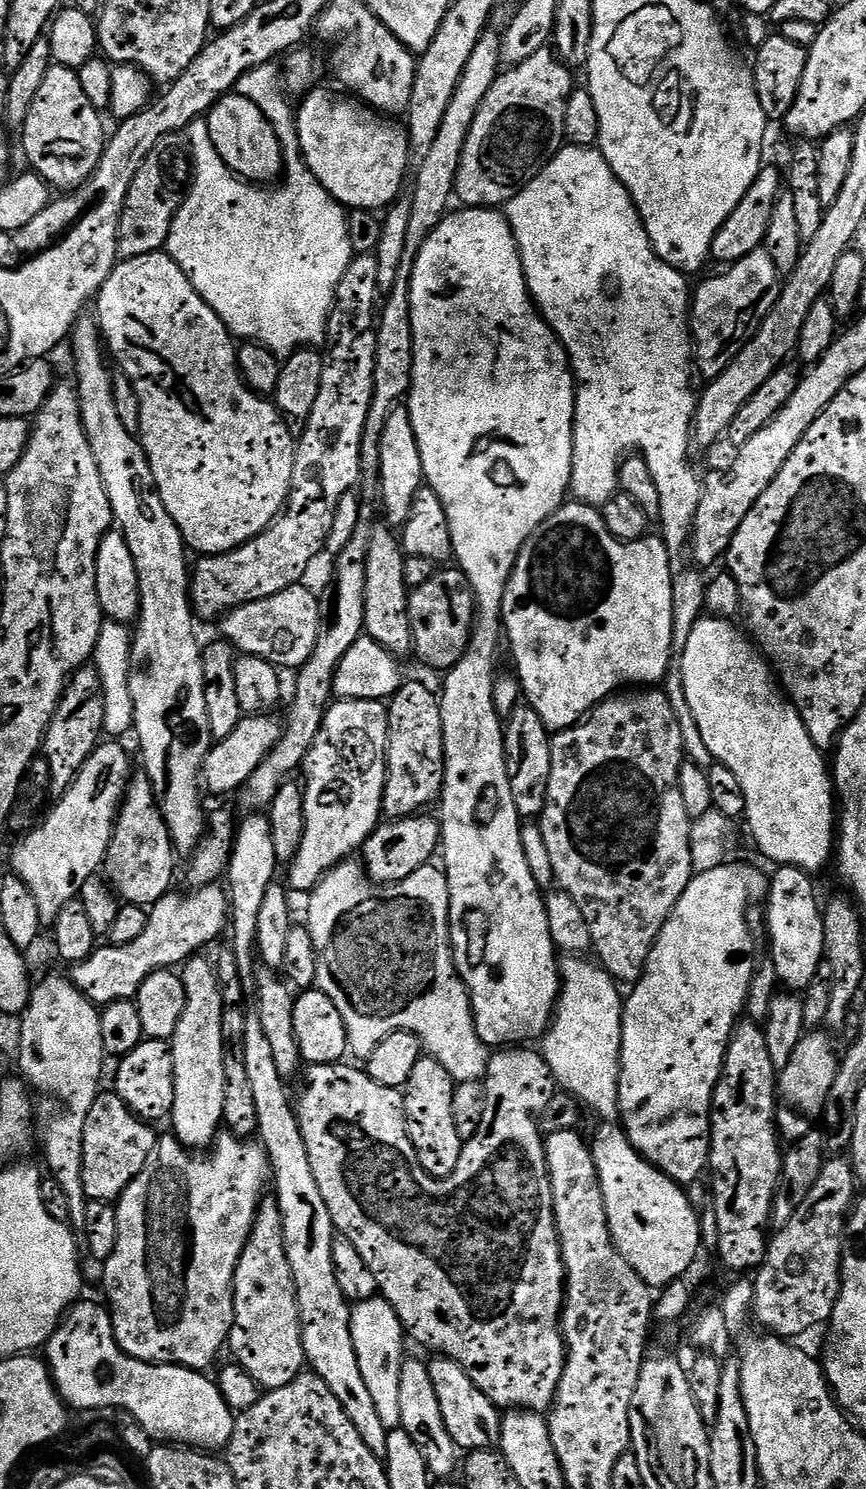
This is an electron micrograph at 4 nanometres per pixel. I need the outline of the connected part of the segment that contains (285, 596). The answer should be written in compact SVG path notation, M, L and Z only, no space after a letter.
M303 583L290 586L270 598L250 602L241 608L234 608L219 621L223 639L227 640L237 653L246 656L260 656L277 669L298 670L310 658L317 644L320 629L319 597Z

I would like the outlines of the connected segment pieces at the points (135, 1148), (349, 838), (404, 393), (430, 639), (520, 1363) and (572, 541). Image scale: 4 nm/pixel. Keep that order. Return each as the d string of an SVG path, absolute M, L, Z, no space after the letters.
M101 1090L86 1114L86 1130L82 1142L82 1186L88 1200L119 1201L120 1195L138 1178L156 1148L158 1132L149 1121L135 1116L115 1090Z
M348 699L335 701L330 704L328 710L324 713L323 724L318 732L318 737L314 740L314 746L307 752L302 765L302 773L304 772L304 780L302 782L304 800L303 800L303 816L305 818L304 834L300 848L292 862L287 865L288 880L286 884L293 893L304 892L309 893L316 885L323 880L325 874L331 871L336 865L343 863L352 852L356 853L363 847L365 841L370 838L370 834L375 828L379 828L382 823L382 813L384 811L384 787L386 786L386 770L388 769L388 705L383 700L372 699Z
M489 30L478 38L478 46L474 46L474 54L470 54L470 62L466 62L466 70L462 70L462 78L458 82L458 90L454 90L454 98L450 98L450 106L446 106L446 118L442 118L442 126L434 137L434 146L426 162L415 169L414 210L410 214L410 226L406 229L406 254L402 254L402 266L398 270L398 278L394 286L383 297L382 307L378 312L376 325L376 357L374 358L374 394L370 414L366 414L366 426L362 434L360 447L360 478L362 496L365 501L377 499L380 491L380 459L382 450L382 429L386 427L386 418L395 408L407 401L408 391L412 388L414 374L414 326L412 325L412 307L410 306L410 282L414 262L430 234L437 228L444 217L449 215L448 203L453 203L458 178L458 166L462 162L462 150L466 146L466 138L470 134L470 126L478 114L478 106L482 106L482 98L486 98L486 90L494 86L497 76L502 71L500 58L501 33Z
M448 566L437 570L430 582L411 589L408 598L415 655L420 655L421 662L432 668L447 670L455 666L464 657L464 651L473 639L474 617L477 611L476 596L459 567Z
M509 1046L509 1047L507 1047L507 1048L505 1048L505 1049L503 1049L503 1050L496 1050L496 1051L493 1051L493 1052L492 1052L492 1053L491 1053L491 1055L489 1055L489 1057L488 1057L488 1074L487 1074L487 1077L486 1077L486 1079L485 1079L485 1080L484 1080L484 1085L485 1085L485 1086L486 1086L486 1115L484 1115L484 1116L483 1116L483 1117L482 1117L482 1126L478 1126L478 1134L474 1134L474 1138L470 1138L470 1139L469 1139L469 1140L465 1140L465 1141L464 1141L464 1149L463 1149L463 1150L462 1150L462 1154L461 1154L461 1155L460 1155L460 1157L459 1157L459 1158L458 1158L458 1166L457 1166L457 1167L456 1167L456 1169L454 1169L454 1171L453 1171L453 1172L452 1172L452 1173L450 1173L450 1174L449 1174L449 1176L445 1176L445 1177L443 1177L443 1178L441 1178L441 1177L439 1177L439 1176L432 1176L432 1175L430 1175L430 1173L429 1173L429 1172L428 1172L428 1171L427 1171L427 1170L425 1170L425 1169L424 1169L424 1167L423 1167L423 1166L422 1166L422 1162L418 1162L418 1154L417 1154L417 1153L416 1153L416 1151L415 1151L415 1150L414 1150L414 1146L413 1146L413 1145L412 1145L412 1143L411 1143L411 1142L410 1142L410 1134L409 1134L409 1133L408 1133L408 1123L407 1123L407 1122L406 1122L406 1114L405 1114L405 1113L404 1113L404 1094L403 1094L403 1091L401 1091L401 1089L399 1089L399 1088L391 1088L391 1087L390 1087L390 1086L382 1086L382 1085L381 1085L381 1084L379 1084L379 1083L378 1083L378 1082L374 1082L374 1078L370 1078L370 1077L369 1077L369 1076L368 1076L368 1073L367 1073L367 1071L365 1071L365 1069L364 1069L364 1068L363 1068L363 1067L360 1067L360 1068L351 1068L351 1066L350 1066L350 1065L348 1065L348 1062L337 1062L337 1063L335 1063L335 1064L314 1064L314 1065L311 1065L311 1067L309 1067L309 1068L308 1068L308 1069L307 1069L307 1071L308 1071L308 1073L306 1073L306 1072L307 1072L307 1071L305 1071L305 1072L304 1072L304 1073L303 1073L303 1076L304 1076L304 1075L305 1075L305 1076L304 1076L304 1089L302 1089L302 1090L301 1090L301 1092L300 1092L300 1100L299 1100L299 1096L298 1096L298 1099L297 1099L297 1100L296 1100L296 1101L295 1101L295 1104L294 1104L294 1107L295 1107L295 1109L296 1109L296 1117L298 1117L298 1118L299 1118L299 1120L300 1120L300 1129L301 1129L301 1130L302 1130L302 1138L303 1138L303 1139L304 1139L304 1141L305 1141L305 1142L306 1142L306 1154L310 1154L310 1170L314 1170L314 1182L318 1182L318 1191L319 1191L319 1192L321 1192L321 1194L322 1194L322 1198L323 1198L323 1200L325 1200L325 1201L326 1201L326 1210L330 1210L330 1218L331 1218L331 1219L332 1219L332 1225L333 1225L333 1226L334 1226L334 1227L335 1227L335 1228L336 1228L336 1231L337 1231L337 1233L339 1233L339 1235L341 1235L341 1236L345 1236L345 1237L346 1237L346 1238L350 1238L350 1242L354 1242L354 1246L355 1246L355 1247L356 1247L356 1249L358 1249L358 1254L362 1254L362 1258L363 1258L363 1260L364 1260L364 1261L366 1261L366 1266L370 1266L370 1270L371 1270L371 1272L373 1272L373 1274L374 1274L374 1278L378 1278L378 1286L379 1286L379 1287L380 1287L380 1290L379 1290L379 1295L380 1295L380 1296L381 1296L381 1297L383 1297L383 1299L385 1299L385 1300L387 1300L387 1302L388 1302L388 1305L389 1305L389 1306L391 1306L391 1308L392 1308L392 1309L393 1309L393 1310L394 1310L394 1311L396 1311L396 1313L397 1313L397 1314L398 1314L398 1318L399 1318L399 1319L400 1319L400 1321L401 1321L401 1322L402 1322L402 1326L403 1326L403 1327L404 1327L404 1330L405 1330L405 1333L407 1333L407 1335L408 1335L408 1336L409 1336L409 1337L411 1337L411 1339L412 1339L412 1336L413 1336L413 1338L414 1338L414 1339L416 1339L416 1340L417 1340L417 1342L418 1342L418 1343L420 1343L420 1344L421 1344L421 1346L422 1346L422 1347L424 1347L424 1348L429 1348L429 1350L430 1350L430 1351L432 1351L432 1352L436 1352L436 1353L432 1353L432 1354L439 1354L439 1355L440 1355L440 1356L441 1356L441 1357L443 1357L443 1359L445 1359L445 1360L453 1360L453 1362L454 1362L454 1363L456 1363L456 1364L457 1364L457 1365L458 1365L458 1366L462 1366L462 1370L463 1370L463 1371L464 1371L464 1372L465 1372L465 1373L466 1373L466 1374L467 1374L467 1376L468 1376L468 1377L469 1377L469 1378L470 1378L470 1382L474 1382L474 1386L478 1386L478 1390L482 1390L482 1394L486 1394L486 1398L490 1398L490 1402L491 1402L491 1403L492 1403L492 1404L495 1404L495 1405L496 1405L496 1407L497 1407L497 1408L499 1408L499 1409L501 1409L501 1410L523 1410L523 1411L525 1411L525 1412L539 1412L539 1413L541 1413L541 1414L544 1414L544 1413L547 1413L547 1412L548 1412L548 1411L549 1411L549 1409L551 1409L551 1406L552 1406L552 1404L553 1404L553 1403L554 1403L554 1401L555 1401L555 1400L556 1400L556 1391L557 1391L557 1390L558 1390L558 1386L559 1386L559 1385L560 1385L560 1383L561 1383L561 1382L562 1382L562 1374L563 1374L563 1373L564 1373L564 1367L565 1367L565 1366L566 1366L566 1362L567 1362L567 1361L568 1361L568 1349L567 1349L567 1347L566 1347L566 1345L565 1345L565 1343L564 1343L564 1330L563 1330L563 1327L562 1327L562 1317L563 1317L563 1315L564 1315L564 1294L565 1294L565 1291L566 1291L566 1277L565 1277L565 1275L564 1275L564 1259L563 1259L563 1258L562 1258L562 1250L561 1250L561 1249L560 1249L560 1235L559 1235L559 1234L558 1234L558 1230L557 1230L557 1229L556 1229L556 1218L555 1218L555 1216L554 1216L554 1194L553 1194L553 1193L552 1193L552 1186L551 1186L551 1182L550 1182L550 1170L549 1170L549 1169L548 1169L548 1158L547 1158L547 1156L546 1156L546 1150L545 1150L545 1149L544 1149L544 1141L545 1141L545 1139L546 1139L546 1136L545 1136L545 1134L543 1134L543 1133L542 1133L542 1132L541 1132L541 1130L540 1130L540 1122L539 1122L539 1119L538 1119L538 1118L539 1118L539 1117L540 1117L540 1116L541 1116L541 1115L542 1115L542 1114L543 1114L543 1110L544 1110L544 1107L546 1107L546 1105L547 1105L547 1103L548 1103L548 1102L550 1102L550 1100L551 1100L551 1099L552 1099L552 1098L554 1098L554 1096L555 1096L555 1095L556 1095L556 1093L557 1093L557 1091L558 1091L558 1085L557 1085L557 1082L556 1082L556 1080L555 1080L555 1079L554 1079L554 1077L552 1077L552 1071L551 1071L551 1070L550 1070L550 1066L549 1066L549 1065L548 1065L548 1064L547 1064L547 1062L545 1062L545 1060L544 1060L544 1058L543 1058L543 1055L541 1055L541 1053L540 1053L540 1052L539 1052L539 1051L537 1051L537 1049L536 1049L536 1052L535 1052L535 1050L534 1050L534 1049L532 1049L532 1048L535 1048L535 1047L532 1047L532 1046Z
M565 502L565 503L563 503L563 504L561 504L561 506L560 506L560 508L559 508L559 509L558 509L558 511L557 511L557 512L555 512L555 513L554 513L554 514L550 514L550 518L546 518L546 522L542 522L542 526L538 526L538 530L537 530L537 531L536 531L536 533L534 533L534 535L532 535L532 537L531 537L531 538L530 538L530 539L528 539L528 540L527 540L527 542L525 542L525 543L524 543L524 545L523 545L523 546L522 546L522 550L521 550L521 551L520 551L520 553L519 553L519 554L518 554L518 558L517 558L517 559L516 559L516 565L515 565L515 566L514 566L514 570L513 570L513 571L512 571L512 576L511 576L511 577L510 577L510 579L509 579L509 580L508 580L508 585L507 585L507 586L506 586L506 590L505 590L505 591L504 591L504 607L503 607L503 609L502 609L502 628L503 628L503 631L504 631L504 632L505 632L505 633L506 633L506 640L507 640L507 636L508 636L508 644L509 644L509 646L510 646L510 647L512 647L512 660L513 660L513 662L514 662L514 663L516 663L516 669L514 669L514 672L515 672L515 675L516 675L516 676L517 676L517 677L518 677L518 679L519 679L519 682L520 682L520 687L521 687L521 689L522 689L522 692L523 692L523 695L524 695L524 696L525 696L525 697L526 697L526 700L527 700L527 703L528 703L528 704L529 704L529 705L530 705L530 706L531 706L531 707L532 707L532 709L533 709L533 710L535 710L535 711L536 711L536 713L537 713L537 714L538 714L538 718L542 718L542 722L543 722L543 723L544 723L544 725L546 725L546 726L547 726L547 727L548 727L548 731L549 731L549 733L552 733L552 734L555 734L555 733L557 733L557 732L561 732L561 730L563 730L563 728L573 728L573 726L575 726L575 725L576 725L576 724L578 724L578 723L581 723L581 721L583 721L583 720L584 720L584 719L585 719L585 717L587 717L587 716L588 716L588 715L589 715L589 713L591 713L591 711L592 711L592 709L593 709L593 708L595 708L595 707L596 707L596 705L598 705L598 704L600 704L600 703L602 703L602 701L604 701L604 700L607 700L607 699L608 699L608 697L609 697L609 696L611 696L611 695L613 695L613 693L615 693L615 692L616 692L616 691L617 691L617 690L620 690L620 689L623 689L623 688L624 688L624 687L625 687L625 686L656 686L656 685L659 685L659 684L656 684L656 683L658 683L658 682L659 682L659 680L660 680L660 683L661 683L661 681L663 681L663 680L664 680L664 679L665 679L665 677L667 677L667 675L668 675L668 673L669 673L669 671L670 671L670 669L671 669L671 668L672 668L672 667L673 667L673 664L674 664L674 653L673 653L673 651L672 651L672 631L673 631L673 630L674 630L674 614L673 614L673 613L672 613L672 560L671 560L671 558L670 558L670 557L669 557L669 556L668 556L668 547L666 547L666 546L665 546L665 544L664 544L664 542L663 542L663 539L661 539L661 537L660 537L660 536L659 536L659 535L656 535L656 536L655 536L655 534L649 534L649 535L647 535L647 536L645 536L645 537L644 537L644 539L643 539L643 540L619 540L619 539L618 539L618 538L614 538L614 534L610 534L610 530L606 530L606 522L605 522L605 521L604 521L604 517L603 517L603 515L602 515L602 512L601 512L601 509L600 509L600 508L599 508L599 507L596 507L596 506L593 506L593 505L591 505L591 504L581 504L581 503L579 503L579 502Z

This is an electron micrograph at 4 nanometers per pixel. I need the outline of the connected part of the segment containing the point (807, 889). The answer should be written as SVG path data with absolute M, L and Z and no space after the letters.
M780 866L775 869L776 873L771 873L770 883L768 885L768 894L766 897L766 905L768 904L768 940L772 943L772 957L770 957L770 963L772 969L776 972L777 981L785 989L791 990L793 993L803 993L805 988L811 986L813 982L820 975L820 966L824 963L824 913L822 911L821 901L816 901L816 888L812 885L813 877L807 872L803 872L800 868L790 868L787 866Z

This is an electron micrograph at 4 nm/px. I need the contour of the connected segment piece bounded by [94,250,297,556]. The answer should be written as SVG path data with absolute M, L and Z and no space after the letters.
M164 250L121 259L95 297L94 308L95 304L94 316L100 325L103 343L110 353L111 359L113 361L116 359L120 363L119 371L130 378L130 382L138 394L138 402L142 410L138 439L150 462L150 470L154 474L156 483L156 493L162 498L162 506L166 506L170 518L174 518L185 545L193 553L196 551L196 554L217 556L219 552L229 552L240 548L258 534L262 534L275 522L277 516L284 511L287 505L288 495L292 489L297 441L294 439L294 433L288 429L288 423L280 415L275 403L248 387L248 383L240 372L240 364L236 360L238 348L234 343L234 337L222 322L222 318L218 318L218 314L214 314L214 310L210 310L208 303L194 290L190 278L186 278L186 274L182 274L178 262L174 262Z

